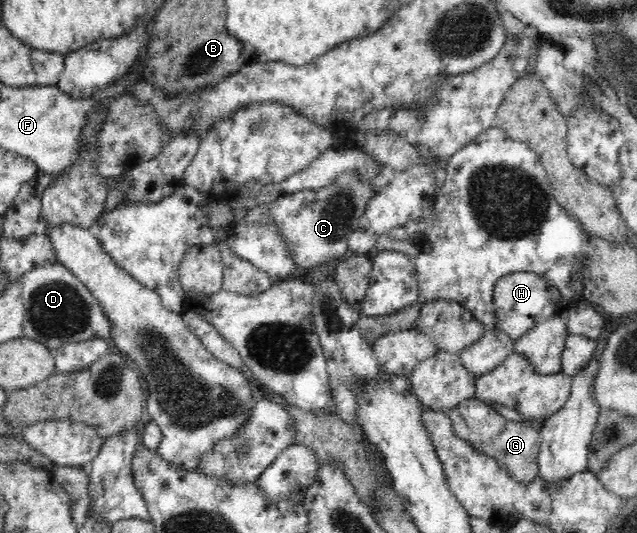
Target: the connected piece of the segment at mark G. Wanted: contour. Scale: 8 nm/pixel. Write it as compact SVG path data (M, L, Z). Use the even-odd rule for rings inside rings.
M479 399L465 401L457 409L448 413L453 432L459 439L469 444L475 452L494 457L505 466L510 477L518 484L528 487L539 478L538 457L541 451L541 431L534 430L527 424L516 424L494 413L487 403Z

